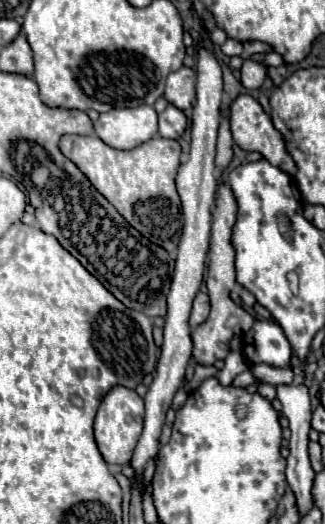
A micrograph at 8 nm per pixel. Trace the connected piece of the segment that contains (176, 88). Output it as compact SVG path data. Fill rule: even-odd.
M180 67L178 71L170 73L166 79L166 101L172 103L174 107L188 111L194 101L194 83L196 83L196 73L194 69Z

